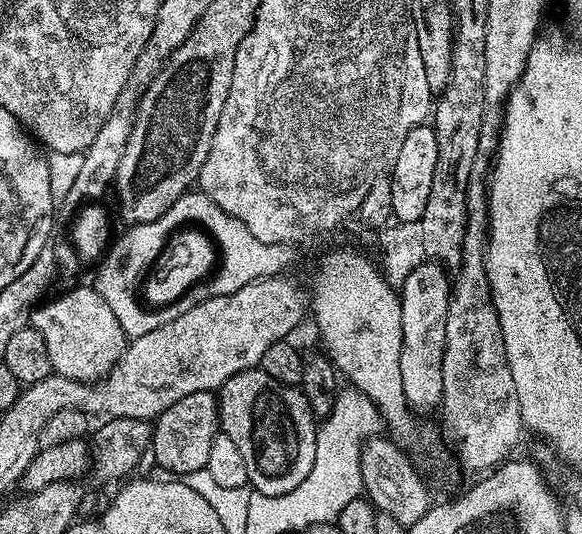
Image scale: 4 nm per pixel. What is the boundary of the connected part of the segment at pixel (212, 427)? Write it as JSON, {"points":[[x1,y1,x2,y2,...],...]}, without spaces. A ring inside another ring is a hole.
{"points":[[192,391,192,395,184,395,180,403,172,403,172,407,165,409,153,422,153,464,171,475,200,471,208,463,208,450,219,431,217,396,211,391]]}

